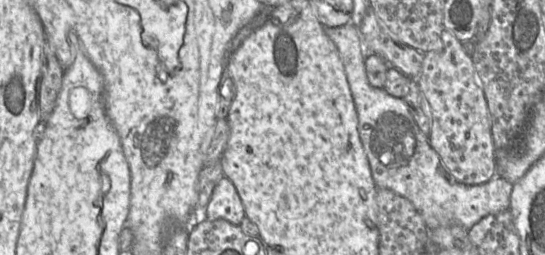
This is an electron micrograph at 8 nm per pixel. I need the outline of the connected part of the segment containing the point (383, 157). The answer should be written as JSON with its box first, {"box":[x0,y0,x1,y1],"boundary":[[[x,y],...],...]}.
{"box":[324,23,512,231],"boundary":[[[348,23],[340,27],[324,27],[324,31],[336,46],[342,61],[358,117],[359,137],[379,189],[392,190],[411,201],[429,231],[451,224],[470,230],[483,217],[510,210],[512,183],[500,176],[478,185],[456,181],[431,147],[428,135],[417,126],[406,102],[389,95],[384,88],[374,88],[369,84],[365,69],[367,52],[358,27]]]}

